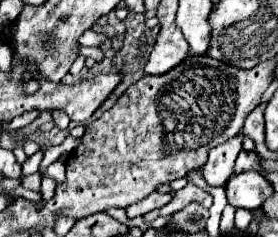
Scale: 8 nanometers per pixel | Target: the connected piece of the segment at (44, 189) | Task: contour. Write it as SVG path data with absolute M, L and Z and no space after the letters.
M42 177L40 191L43 202L50 200L55 193L56 182L49 177Z

